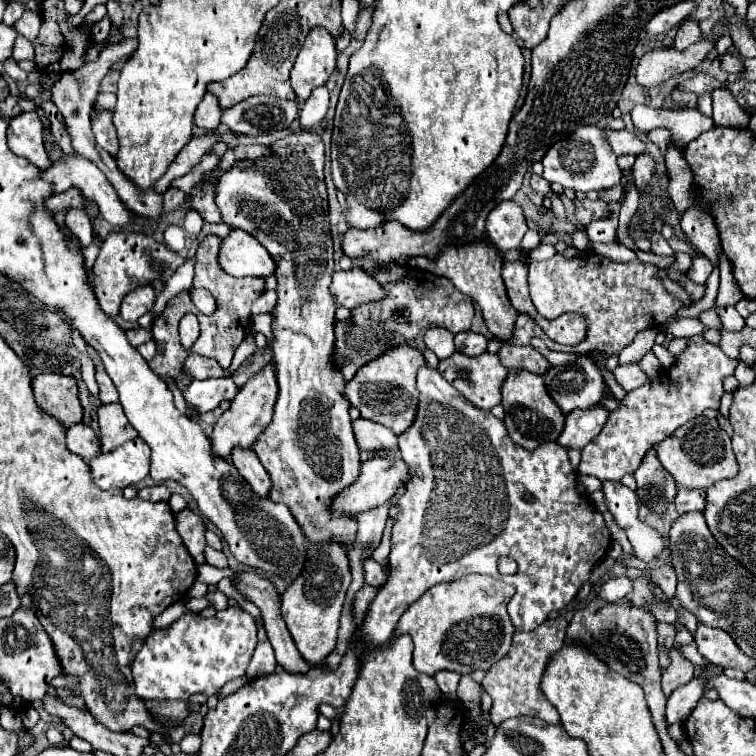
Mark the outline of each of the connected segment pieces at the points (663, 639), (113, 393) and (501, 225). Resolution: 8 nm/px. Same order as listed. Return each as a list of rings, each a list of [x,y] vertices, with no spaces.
[[[656,622],[656,632],[658,632],[658,650],[662,654],[662,664],[664,662],[664,656],[666,656],[666,650],[674,646],[674,636],[676,636],[676,628],[672,624],[664,624],[664,622]]]
[[[94,360],[94,370],[96,370],[96,382],[98,382],[98,388],[100,388],[100,401],[102,404],[110,404],[119,402],[119,394],[114,385],[114,382],[110,380],[110,376],[106,374],[104,370],[104,364],[102,360]]]
[[[514,200],[500,202],[486,218],[486,232],[500,250],[514,250],[520,246],[528,224],[522,208]]]

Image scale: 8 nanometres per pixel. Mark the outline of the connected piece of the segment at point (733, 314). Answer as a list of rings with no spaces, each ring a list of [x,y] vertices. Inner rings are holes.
[[[734,306],[718,308],[722,325],[729,331],[740,331],[745,326],[745,320],[738,314]]]

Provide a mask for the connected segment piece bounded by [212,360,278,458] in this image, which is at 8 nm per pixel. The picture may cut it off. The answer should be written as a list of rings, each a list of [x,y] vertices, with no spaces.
[[[270,360],[258,374],[254,374],[244,384],[244,388],[232,400],[230,408],[216,422],[214,434],[212,434],[212,450],[216,450],[216,454],[222,454],[224,458],[228,458],[234,446],[250,448],[258,440],[258,436],[268,428],[268,424],[272,422],[272,412],[274,412],[276,398],[278,398],[276,364],[274,364],[274,360]]]

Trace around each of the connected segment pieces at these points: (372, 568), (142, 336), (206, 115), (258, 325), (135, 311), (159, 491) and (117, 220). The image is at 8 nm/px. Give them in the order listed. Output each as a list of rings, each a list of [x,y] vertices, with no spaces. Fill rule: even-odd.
[[[366,558],[366,560],[362,562],[362,570],[364,570],[364,580],[366,580],[366,584],[370,584],[370,586],[374,586],[374,588],[380,588],[380,586],[386,582],[386,578],[388,578],[386,568],[384,568],[382,564],[378,564],[376,560],[372,560],[372,558]]]
[[[132,328],[132,330],[126,330],[126,338],[132,346],[140,346],[152,338],[152,332],[144,328]]]
[[[206,94],[194,112],[194,124],[204,130],[216,130],[220,124],[220,106],[212,94]]]
[[[258,314],[258,316],[252,316],[252,330],[258,330],[258,332],[262,332],[268,340],[272,340],[272,328],[270,328],[270,324],[272,324],[272,316],[270,314]]]
[[[140,286],[138,290],[132,290],[126,294],[122,306],[120,306],[120,316],[124,320],[130,320],[130,322],[136,322],[142,314],[150,312],[152,306],[154,306],[154,290],[152,286]]]
[[[154,484],[154,486],[146,486],[138,492],[138,496],[142,500],[148,500],[148,502],[168,502],[168,498],[172,496],[172,492],[164,486],[164,484]]]
[[[68,156],[64,162],[54,162],[48,170],[44,170],[44,172],[40,174],[40,178],[42,178],[44,182],[52,184],[52,192],[54,192],[54,194],[66,192],[70,186],[82,190],[82,194],[84,194],[86,198],[90,198],[92,202],[98,204],[102,218],[108,220],[108,222],[110,222],[112,226],[116,226],[116,228],[122,228],[122,226],[134,222],[132,212],[130,212],[130,210],[124,206],[124,202],[118,198],[114,186],[112,186],[112,184],[108,182],[108,178],[98,170],[98,166],[92,164],[92,162],[88,162],[86,158],[80,158],[80,156]]]

